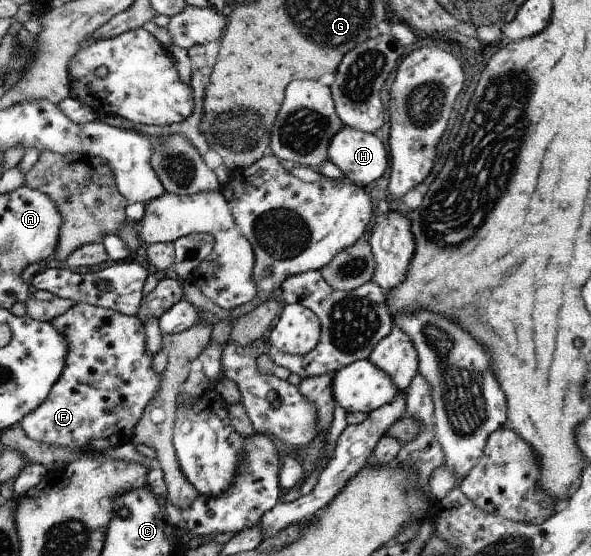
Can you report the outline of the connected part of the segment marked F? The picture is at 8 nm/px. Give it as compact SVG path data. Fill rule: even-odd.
M77 302L53 322L68 339L69 352L64 373L53 385L47 400L32 413L25 415L20 427L34 441L77 451L103 451L133 443L134 428L143 416L145 407L158 393L162 375L152 369L153 356L146 353L146 332L136 316Z

